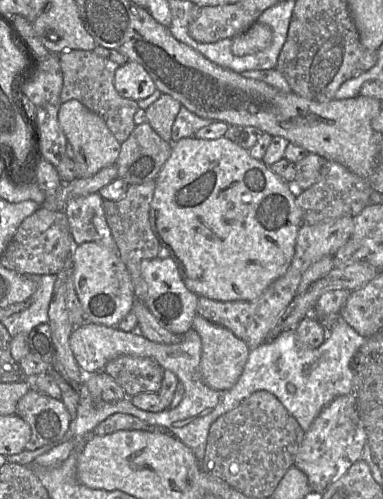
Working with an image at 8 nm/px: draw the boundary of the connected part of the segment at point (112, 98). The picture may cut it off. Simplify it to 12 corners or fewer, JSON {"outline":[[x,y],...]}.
{"outline":[[93,50],[59,54],[61,103],[79,101],[118,142],[136,127],[137,101],[116,91],[119,66]]}

